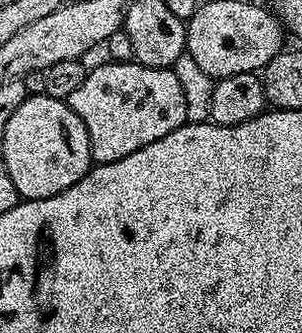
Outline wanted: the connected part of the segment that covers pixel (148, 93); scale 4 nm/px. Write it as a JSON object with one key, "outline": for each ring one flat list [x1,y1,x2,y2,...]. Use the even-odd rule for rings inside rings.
{"outline":[[137,62,105,63,87,71,84,82,68,101,76,118,84,122,84,130,88,130,94,164,128,158,128,154,136,154,136,150,187,123,184,90,173,68,149,68]]}

